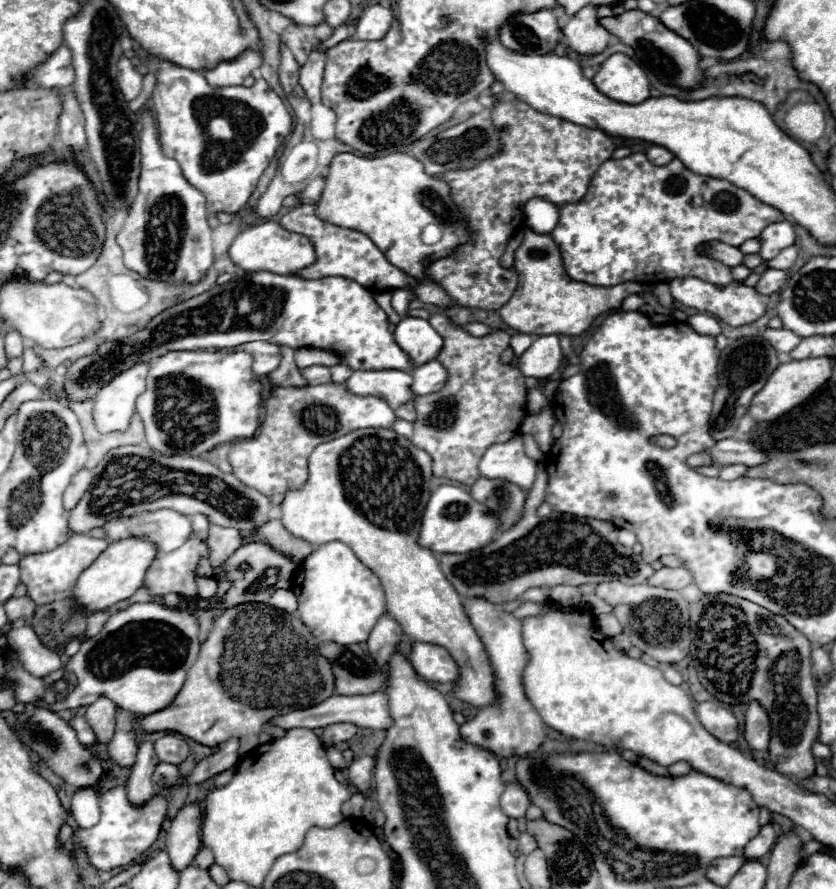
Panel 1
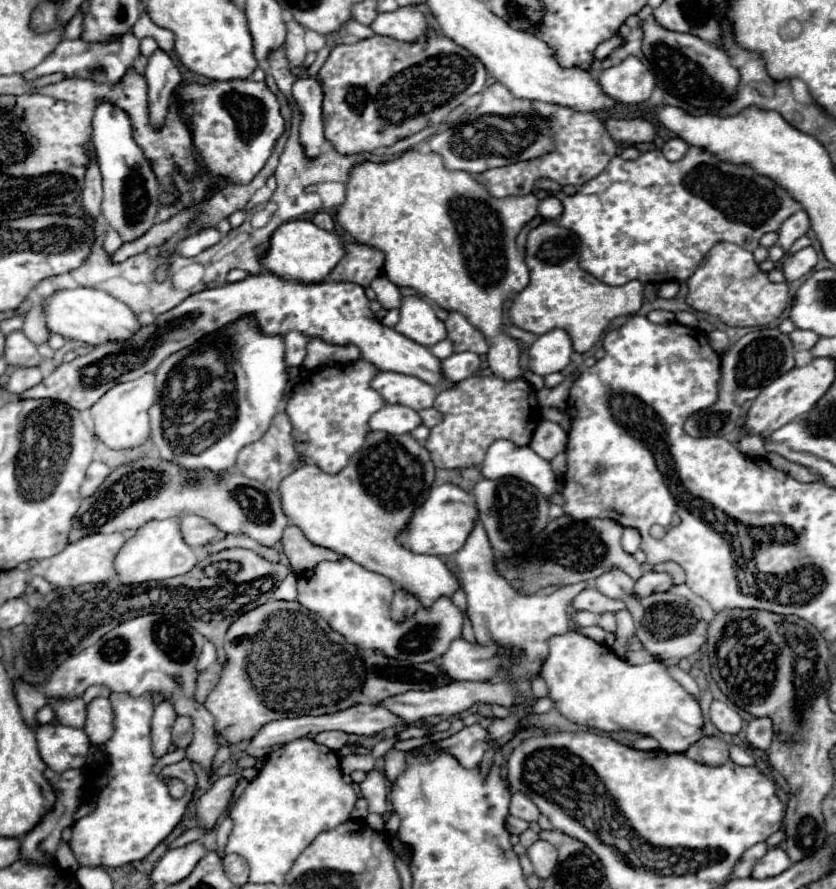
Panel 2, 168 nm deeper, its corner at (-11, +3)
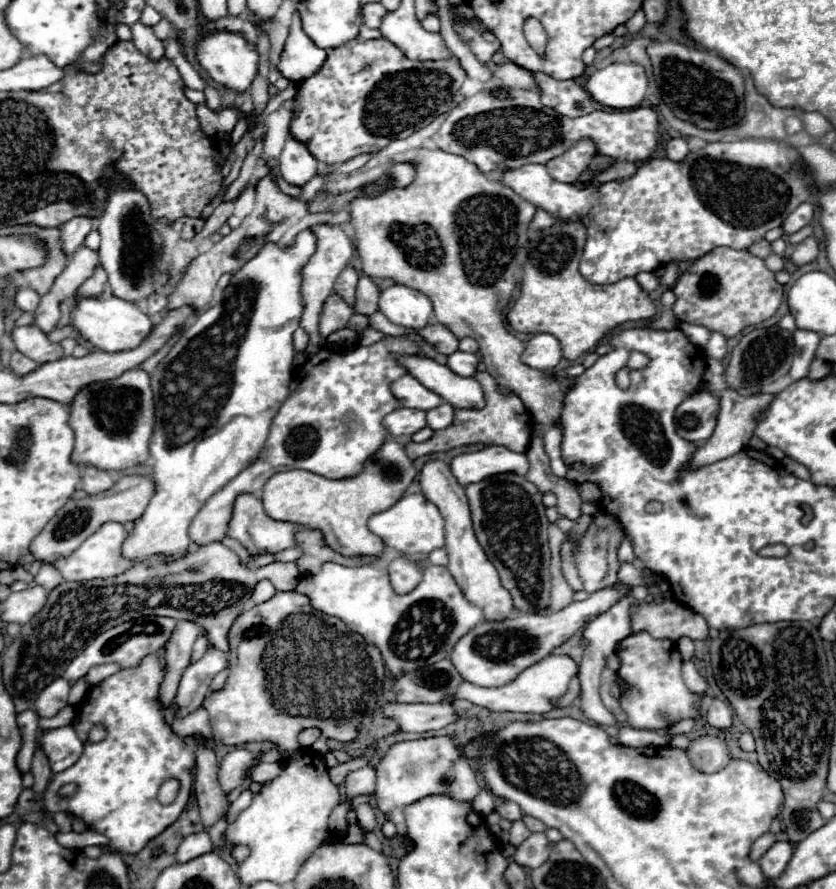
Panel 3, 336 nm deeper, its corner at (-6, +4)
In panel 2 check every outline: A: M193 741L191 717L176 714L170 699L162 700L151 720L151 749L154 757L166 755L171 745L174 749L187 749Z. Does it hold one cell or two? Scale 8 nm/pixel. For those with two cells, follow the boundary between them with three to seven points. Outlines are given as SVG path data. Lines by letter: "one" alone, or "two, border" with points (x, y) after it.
A: two, border (179, 716), (175, 719), (170, 729), (171, 744)

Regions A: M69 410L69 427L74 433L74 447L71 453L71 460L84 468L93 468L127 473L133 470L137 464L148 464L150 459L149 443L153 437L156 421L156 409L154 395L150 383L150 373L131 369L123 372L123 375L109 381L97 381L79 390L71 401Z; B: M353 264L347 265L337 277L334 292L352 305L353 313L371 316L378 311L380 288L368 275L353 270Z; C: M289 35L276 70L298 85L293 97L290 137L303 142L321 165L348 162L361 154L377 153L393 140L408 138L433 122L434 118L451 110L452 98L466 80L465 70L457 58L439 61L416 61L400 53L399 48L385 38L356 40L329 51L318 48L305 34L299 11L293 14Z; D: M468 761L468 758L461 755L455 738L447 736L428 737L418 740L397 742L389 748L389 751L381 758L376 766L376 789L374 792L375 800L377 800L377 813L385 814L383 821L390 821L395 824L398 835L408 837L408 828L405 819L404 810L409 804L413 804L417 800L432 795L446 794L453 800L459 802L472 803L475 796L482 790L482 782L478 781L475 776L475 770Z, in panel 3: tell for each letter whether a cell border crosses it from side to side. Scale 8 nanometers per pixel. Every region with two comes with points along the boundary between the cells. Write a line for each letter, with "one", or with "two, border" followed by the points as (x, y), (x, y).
A: one
B: two, border (360, 274), (354, 287), (354, 301), (352, 304)
C: two, border (329, 51), (317, 71), (297, 84)
D: one

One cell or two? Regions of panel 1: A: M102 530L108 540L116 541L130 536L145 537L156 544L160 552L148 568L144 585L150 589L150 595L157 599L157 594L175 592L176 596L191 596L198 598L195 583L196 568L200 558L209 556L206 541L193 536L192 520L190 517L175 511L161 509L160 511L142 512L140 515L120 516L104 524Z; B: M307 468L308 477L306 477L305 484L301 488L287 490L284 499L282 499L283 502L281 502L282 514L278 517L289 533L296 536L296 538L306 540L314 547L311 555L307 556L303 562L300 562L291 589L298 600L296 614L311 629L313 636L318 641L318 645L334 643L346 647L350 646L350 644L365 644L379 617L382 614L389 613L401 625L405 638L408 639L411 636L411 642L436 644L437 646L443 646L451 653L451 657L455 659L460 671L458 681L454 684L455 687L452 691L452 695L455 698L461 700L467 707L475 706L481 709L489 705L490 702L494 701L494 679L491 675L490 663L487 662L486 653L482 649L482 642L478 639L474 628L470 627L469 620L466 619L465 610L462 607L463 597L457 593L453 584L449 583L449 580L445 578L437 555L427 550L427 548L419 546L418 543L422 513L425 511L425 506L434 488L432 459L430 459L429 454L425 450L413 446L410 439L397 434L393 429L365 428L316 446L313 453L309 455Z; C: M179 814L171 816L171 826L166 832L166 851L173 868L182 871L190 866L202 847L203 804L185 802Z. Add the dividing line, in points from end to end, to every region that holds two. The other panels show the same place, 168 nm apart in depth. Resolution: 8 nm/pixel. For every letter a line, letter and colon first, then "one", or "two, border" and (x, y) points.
A: two, border (192, 535), (179, 547), (170, 551), (160, 551)
B: two, border (314, 547), (334, 540), (344, 543), (380, 582), (385, 596), (386, 612)
C: one

